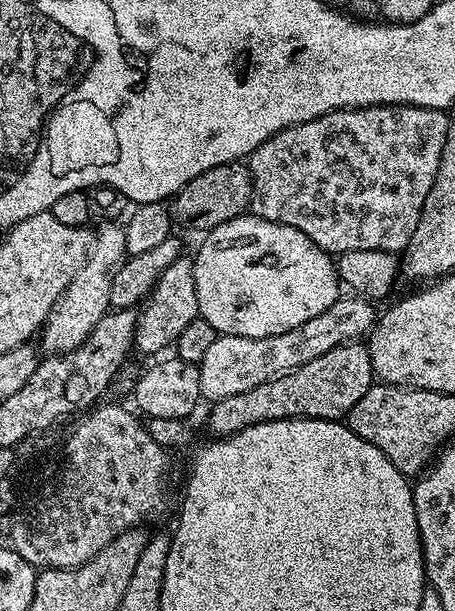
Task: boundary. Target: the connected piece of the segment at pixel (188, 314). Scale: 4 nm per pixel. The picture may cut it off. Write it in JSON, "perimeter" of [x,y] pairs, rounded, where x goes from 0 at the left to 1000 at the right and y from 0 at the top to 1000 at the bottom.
{"perimeter":[[[396,421],[360,440],[360,447],[347,452],[338,475],[330,478],[310,504],[303,517],[303,537],[295,547],[295,568],[312,573],[321,581],[338,581],[345,574],[356,574],[365,566],[389,563],[396,545],[404,545],[404,537],[422,532],[422,525],[437,520],[435,494],[431,493],[431,453],[426,452],[426,427],[418,421]]]}

